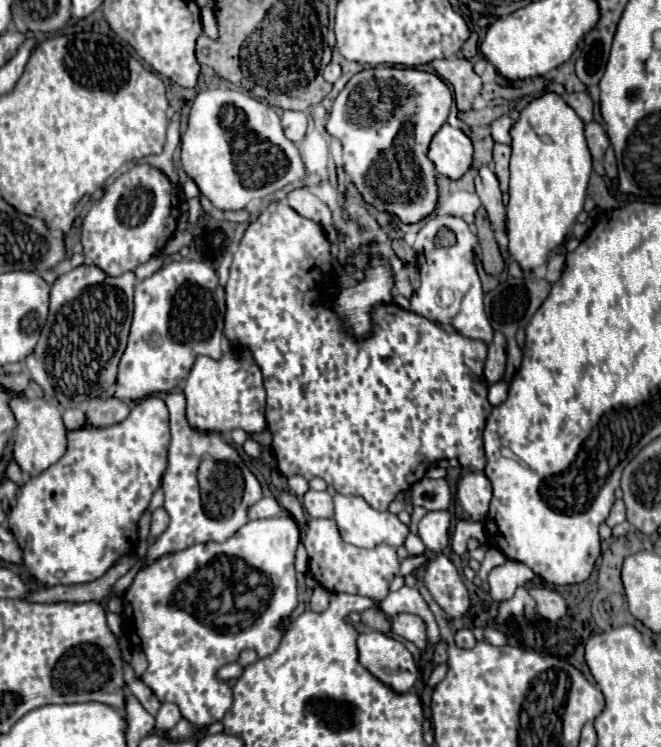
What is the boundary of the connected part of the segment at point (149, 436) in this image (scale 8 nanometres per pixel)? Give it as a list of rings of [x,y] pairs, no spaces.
[[[148,396],[138,400],[128,418],[122,420],[120,424],[112,424],[112,426],[86,426],[86,428],[78,428],[78,430],[68,430],[68,448],[66,454],[52,464],[48,470],[44,470],[38,476],[32,476],[30,480],[26,480],[18,492],[16,498],[16,506],[12,508],[10,516],[8,516],[8,530],[14,534],[18,546],[22,548],[22,566],[26,568],[26,572],[36,578],[40,584],[44,586],[72,586],[72,584],[88,584],[98,580],[100,576],[104,576],[126,552],[132,554],[136,550],[138,544],[138,520],[140,516],[146,512],[152,494],[158,490],[160,480],[164,476],[166,470],[166,460],[168,460],[168,448],[170,448],[170,428],[168,428],[168,408],[164,404],[164,400],[160,396]]]

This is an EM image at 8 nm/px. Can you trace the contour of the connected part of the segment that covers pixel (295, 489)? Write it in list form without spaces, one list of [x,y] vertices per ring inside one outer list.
[[[294,475],[287,477],[287,482],[290,488],[290,492],[299,498],[302,498],[304,494],[308,491],[309,485],[306,479],[302,476]]]

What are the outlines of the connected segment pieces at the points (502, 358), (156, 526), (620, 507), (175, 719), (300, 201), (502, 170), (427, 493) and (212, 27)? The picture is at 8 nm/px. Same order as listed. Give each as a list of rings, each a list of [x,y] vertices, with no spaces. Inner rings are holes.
[[[496,332],[492,344],[488,346],[488,360],[484,366],[482,380],[486,384],[500,382],[504,378],[504,368],[506,368],[506,338],[502,332]]]
[[[158,508],[154,514],[152,514],[152,526],[150,526],[150,536],[156,538],[160,536],[166,528],[168,528],[168,522],[170,522],[170,516],[164,508]]]
[[[616,500],[614,506],[612,506],[612,510],[610,510],[610,516],[606,518],[606,524],[608,524],[610,528],[614,528],[616,524],[620,524],[620,522],[624,522],[624,520],[626,520],[626,506],[624,506],[622,500]]]
[[[164,702],[156,714],[156,728],[158,730],[168,730],[172,726],[176,726],[182,720],[180,708],[172,702]]]
[[[308,188],[292,190],[286,200],[304,218],[310,218],[310,220],[314,220],[314,222],[318,222],[322,226],[332,222],[332,214],[330,214],[328,206],[320,198],[316,198]]]
[[[496,144],[494,146],[494,172],[500,182],[500,190],[508,194],[508,182],[510,182],[510,172],[508,172],[508,160],[510,160],[510,146],[508,144]]]
[[[424,478],[412,486],[410,498],[412,506],[422,506],[426,510],[446,510],[452,494],[446,480]]]
[[[208,8],[202,10],[202,26],[204,26],[204,34],[212,40],[218,40],[218,24],[216,24],[216,16],[212,12],[208,12]]]

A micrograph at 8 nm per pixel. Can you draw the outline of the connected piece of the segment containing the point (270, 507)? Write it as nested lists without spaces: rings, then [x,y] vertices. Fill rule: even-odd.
[[[268,496],[268,498],[262,498],[260,502],[256,502],[250,510],[248,510],[248,518],[250,520],[256,520],[256,518],[276,518],[282,514],[282,508],[278,506],[278,502]]]

